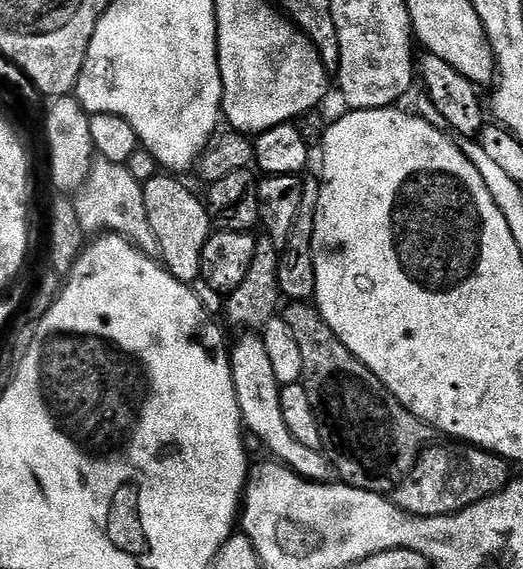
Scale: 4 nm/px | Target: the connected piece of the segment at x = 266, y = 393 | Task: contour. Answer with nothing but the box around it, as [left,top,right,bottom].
[229,331,331,483]

